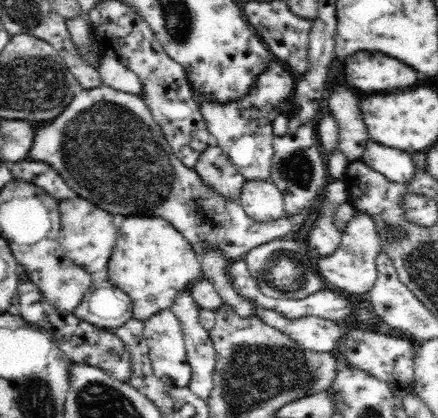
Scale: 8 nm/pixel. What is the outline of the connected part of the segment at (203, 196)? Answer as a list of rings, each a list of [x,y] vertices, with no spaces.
[[[101,86],[79,92],[51,124],[35,130],[35,138],[24,160],[47,162],[47,165],[55,168],[69,184],[69,188],[73,188],[81,198],[87,198],[91,204],[113,215],[157,217],[169,221],[189,241],[193,252],[200,257],[207,249],[211,249],[221,253],[221,257],[229,259],[229,262],[237,261],[243,258],[247,251],[260,244],[276,238],[281,239],[291,232],[299,232],[306,225],[305,220],[309,216],[310,208],[306,208],[301,214],[286,215],[270,223],[253,221],[246,215],[239,202],[230,202],[211,187],[205,186],[195,169],[185,166],[175,156],[163,135],[163,129],[155,122],[143,99],[111,87]]]

